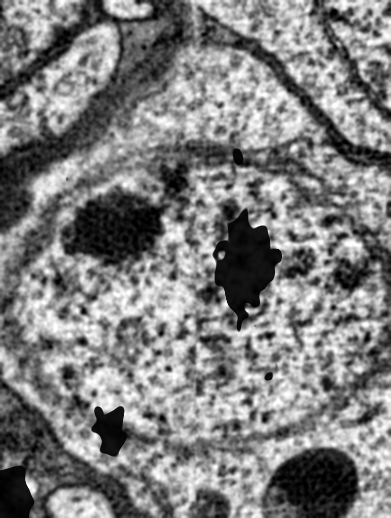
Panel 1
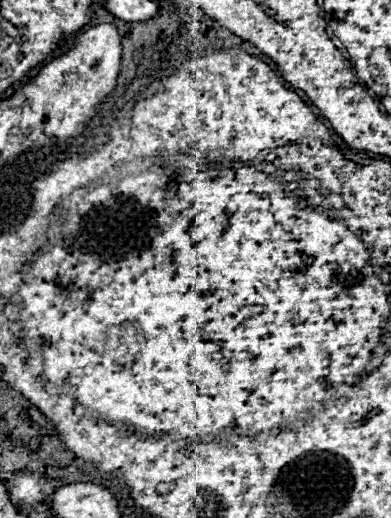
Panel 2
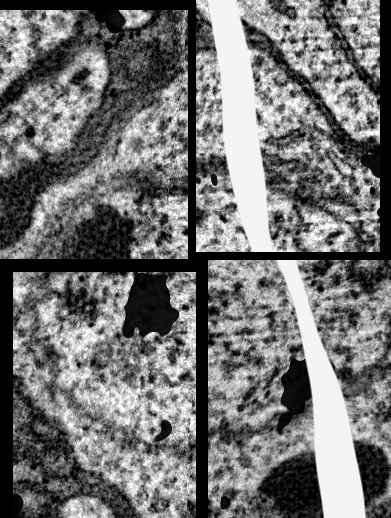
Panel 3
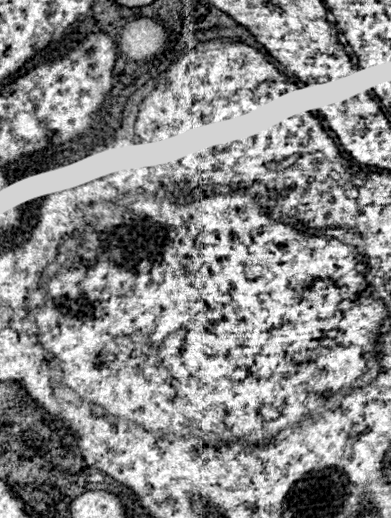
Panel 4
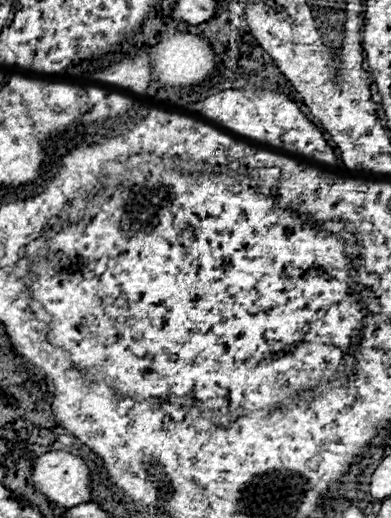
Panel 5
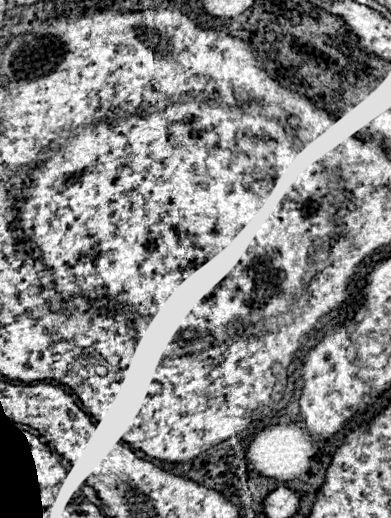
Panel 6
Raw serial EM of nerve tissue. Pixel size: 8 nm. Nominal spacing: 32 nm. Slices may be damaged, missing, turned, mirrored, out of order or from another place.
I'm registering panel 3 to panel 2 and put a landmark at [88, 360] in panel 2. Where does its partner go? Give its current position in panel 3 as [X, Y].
[91, 372]

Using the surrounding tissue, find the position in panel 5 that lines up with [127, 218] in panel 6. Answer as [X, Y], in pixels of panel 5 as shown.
[241, 292]

